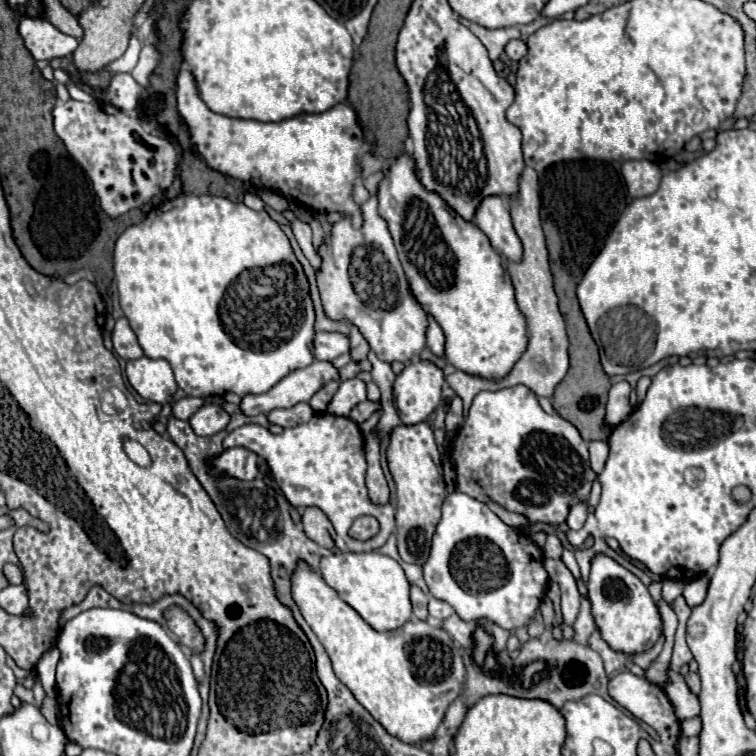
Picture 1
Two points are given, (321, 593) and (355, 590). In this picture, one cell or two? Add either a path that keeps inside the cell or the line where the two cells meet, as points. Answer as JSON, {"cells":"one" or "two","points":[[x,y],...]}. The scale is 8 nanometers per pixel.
{"cells":"two","points":[[319,571],[324,582],[330,588],[333,588],[339,594],[339,597],[342,597],[354,608],[374,630],[378,632],[393,630]]}

